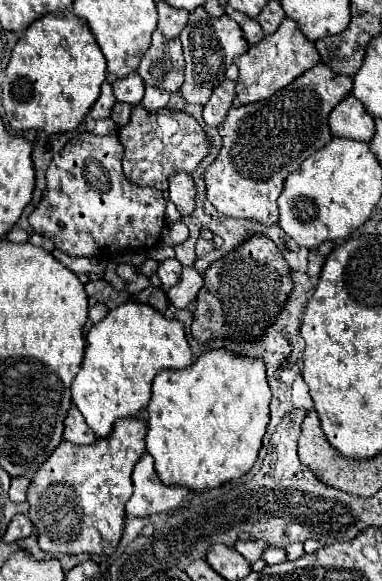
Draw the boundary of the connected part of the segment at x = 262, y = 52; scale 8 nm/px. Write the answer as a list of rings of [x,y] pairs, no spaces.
[[[285,18],[275,34],[265,36],[259,44],[251,46],[243,56],[237,56],[233,62],[239,68],[237,96],[243,104],[251,104],[265,100],[267,96],[273,96],[277,90],[291,84],[297,76],[319,64],[321,58],[315,44],[309,42],[305,36],[301,36],[295,20]]]

